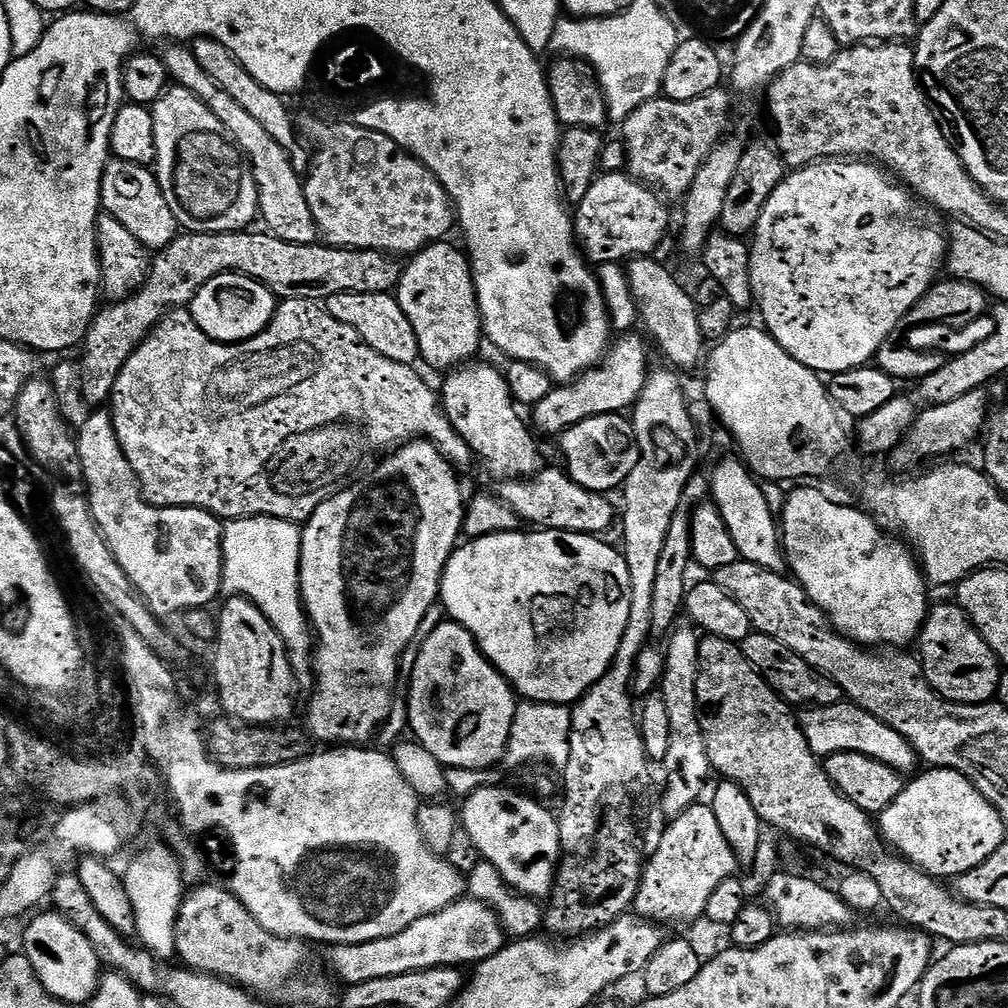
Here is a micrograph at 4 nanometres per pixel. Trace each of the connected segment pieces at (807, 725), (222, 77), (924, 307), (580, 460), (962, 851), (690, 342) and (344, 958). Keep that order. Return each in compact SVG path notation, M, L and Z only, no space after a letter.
M851 702L832 704L829 708L813 707L809 712L812 713L808 717L803 717L802 727L810 750L815 756L827 758L839 752L853 752L854 754L866 754L901 774L912 774L917 771L918 757L914 746L910 746L910 742L906 742L906 738L902 738L898 730L874 718L874 714L857 708Z
M201 38L191 41L190 47L194 58L198 58L199 64L202 65L202 70L206 70L206 74L210 74L210 78L214 78L214 82L218 82L218 86L222 86L222 90L226 90L226 94L234 98L234 102L239 102L268 131L270 138L281 142L297 139L297 121L294 116L292 120L292 112L284 105L285 97L281 93L266 90L266 86L262 86L262 82L258 82L245 70L234 58L234 54L230 54L230 50L226 50L226 46L222 46L218 41Z
M937 279L928 293L907 312L900 325L888 335L886 342L882 342L882 346L876 351L875 367L881 368L886 375L897 382L925 380L927 376L937 372L946 363L945 357L940 357L936 352L919 352L918 349L911 348L908 345L908 331L911 328L920 328L923 324L945 324L948 328L964 328L967 324L974 323L988 308L990 297L983 288L965 280L944 279Z
M624 414L586 418L567 428L558 443L564 451L563 467L568 477L578 486L601 494L611 493L611 488L619 489L640 457L636 431L632 428L631 419Z
M929 767L924 771L928 772L921 771L912 778L917 780L909 779L898 794L898 798L890 802L890 806L886 806L884 812L879 813L880 834L899 855L928 875L937 878L945 878L944 876L955 878L986 862L986 858L990 858L994 850L998 850L1006 843L1004 836L1006 826L993 804L962 774L949 768Z
M651 255L637 256L626 264L630 290L634 294L638 320L648 327L647 335L656 339L660 352L673 369L701 367L706 356L706 341L700 333L698 314L692 301L689 289L684 289L672 277L672 272L664 264L652 260Z
M461 898L426 918L418 918L418 922L406 926L402 934L365 944L335 945L331 949L330 968L337 977L340 975L344 979L345 985L350 985L427 968L455 968L464 964L475 966L498 954L505 944L506 933L495 912L481 900Z

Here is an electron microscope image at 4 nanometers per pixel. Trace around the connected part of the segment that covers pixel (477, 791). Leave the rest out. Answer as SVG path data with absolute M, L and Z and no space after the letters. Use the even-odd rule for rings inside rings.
M473 787L473 792L465 798L464 809L461 807L458 812L463 835L464 832L468 835L469 842L484 855L481 857L490 866L494 866L494 870L498 870L513 892L533 898L551 896L556 873L562 863L557 813L543 808L539 799L523 791L511 792L508 788L492 787Z

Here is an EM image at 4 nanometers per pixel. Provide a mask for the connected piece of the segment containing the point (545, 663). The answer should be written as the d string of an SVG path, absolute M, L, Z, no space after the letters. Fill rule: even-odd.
M528 531L532 532L499 532L489 536L477 536L464 542L468 544L461 543L446 562L438 600L444 605L445 613L476 639L481 654L503 674L505 680L521 697L524 695L525 701L572 706L607 674L609 666L618 654L622 634L626 634L626 622L630 622L630 570L624 561L623 551L619 547L611 548L604 538L597 538L586 532Z

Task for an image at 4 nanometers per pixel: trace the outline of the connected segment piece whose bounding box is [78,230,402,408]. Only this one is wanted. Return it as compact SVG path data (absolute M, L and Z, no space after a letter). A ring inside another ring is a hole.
M241 230L239 232L190 232L185 231L183 234L177 235L162 250L162 256L158 259L153 259L149 267L148 277L145 280L143 287L137 289L125 300L115 301L112 305L104 309L104 307L97 313L95 319L89 324L87 334L82 341L82 360L79 361L80 376L82 380L83 396L91 408L103 407L110 399L114 386L117 381L117 376L121 372L122 366L129 360L130 354L133 353L135 348L139 346L145 337L156 327L167 315L168 310L180 310L185 306L191 305L193 298L198 294L198 290L202 290L202 286L206 286L206 282L210 282L216 276L224 276L228 272L237 272L240 276L248 276L252 280L257 280L262 286L266 286L271 290L272 295L280 300L315 300L317 302L327 302L334 294L346 294L347 292L357 292L358 294L378 294L379 292L391 293L393 289L399 285L400 274L402 271L402 264L397 257L386 252L371 252L370 250L362 250L361 252L356 248L330 248L323 242L315 244L295 244L294 242L286 242L285 240L278 239L277 236L269 234L267 231L252 232L253 230Z

